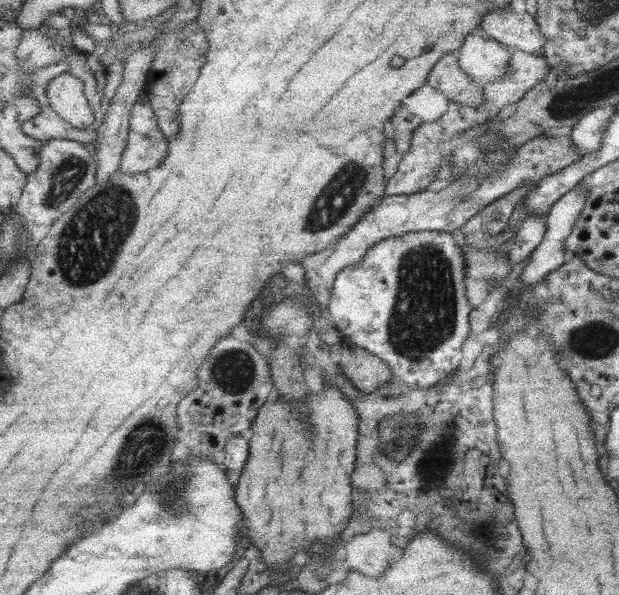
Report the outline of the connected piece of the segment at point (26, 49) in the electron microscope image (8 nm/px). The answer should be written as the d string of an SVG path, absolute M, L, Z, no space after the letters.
M38 28L23 30L23 39L17 47L17 61L21 65L22 74L36 72L63 58L66 58L66 52L55 47L55 44L47 36L42 35Z

